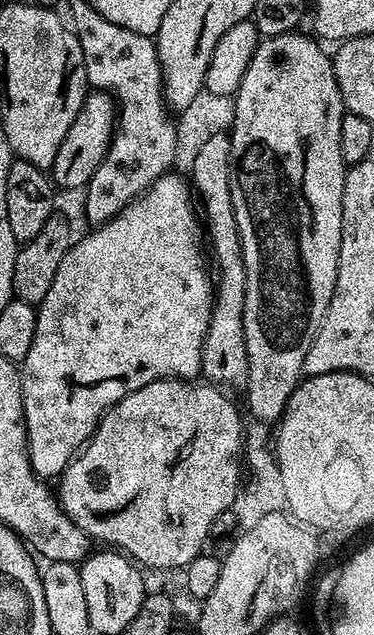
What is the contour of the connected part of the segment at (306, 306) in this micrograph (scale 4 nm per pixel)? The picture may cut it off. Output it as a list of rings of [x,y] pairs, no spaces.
[[[302,31],[286,32],[280,36],[269,36],[260,39],[257,50],[253,54],[253,62],[249,62],[249,70],[245,70],[245,78],[241,78],[241,86],[233,97],[235,102],[235,120],[229,129],[231,137],[231,197],[237,218],[239,241],[245,262],[245,306],[243,307],[243,325],[245,326],[245,350],[249,358],[249,374],[245,385],[247,392],[246,411],[252,412],[256,421],[274,425],[283,417],[290,396],[298,387],[304,375],[303,363],[305,354],[309,354],[309,346],[313,346],[313,338],[321,326],[327,313],[329,302],[333,298],[333,290],[337,282],[337,262],[341,250],[341,210],[343,209],[343,191],[345,190],[345,174],[348,165],[341,158],[341,118],[344,114],[341,90],[337,86],[335,71],[331,65],[332,57],[322,48],[324,45],[310,35],[302,36]]]

